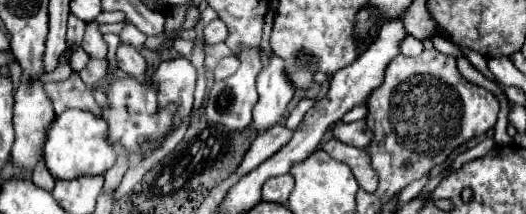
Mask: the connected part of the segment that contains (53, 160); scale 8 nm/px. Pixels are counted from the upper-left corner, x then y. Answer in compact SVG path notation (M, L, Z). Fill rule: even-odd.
M73 108L73 110L65 110L63 114L59 114L53 120L53 124L47 132L43 158L45 158L47 170L51 172L53 178L73 180L83 174L107 172L117 158L117 150L113 150L113 146L109 146L109 142L105 142L105 122L101 122L99 116Z

